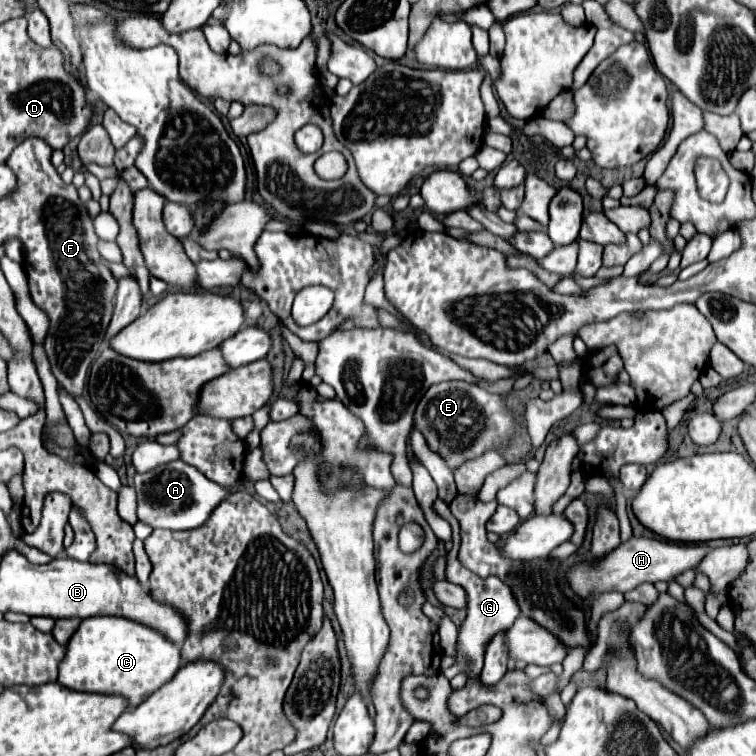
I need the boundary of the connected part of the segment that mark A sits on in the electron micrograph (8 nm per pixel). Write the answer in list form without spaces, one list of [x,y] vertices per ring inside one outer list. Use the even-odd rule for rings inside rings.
[[[174,460],[162,466],[156,466],[150,472],[134,474],[134,490],[138,496],[138,520],[164,530],[192,530],[206,524],[214,508],[226,498],[226,492],[218,488],[212,480],[202,476],[190,464],[182,464],[182,460]]]

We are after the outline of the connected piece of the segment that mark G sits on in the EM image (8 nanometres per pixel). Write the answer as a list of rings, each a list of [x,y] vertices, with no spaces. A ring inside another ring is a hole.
[[[437,498],[434,505],[434,510],[442,518],[447,520],[452,528],[453,547],[448,556],[446,556],[446,580],[460,584],[466,594],[468,594],[468,616],[462,622],[460,630],[458,630],[458,642],[456,642],[456,654],[454,654],[454,664],[444,670],[446,678],[454,678],[456,674],[464,672],[468,678],[478,678],[484,666],[484,654],[488,648],[488,642],[498,634],[504,632],[506,628],[510,628],[510,624],[514,624],[514,620],[518,618],[518,604],[514,604],[514,596],[510,596],[510,588],[506,588],[506,584],[502,584],[498,578],[478,578],[474,576],[470,570],[466,570],[460,562],[458,562],[458,551],[461,543],[460,525],[457,519],[452,515],[449,505],[441,499]]]

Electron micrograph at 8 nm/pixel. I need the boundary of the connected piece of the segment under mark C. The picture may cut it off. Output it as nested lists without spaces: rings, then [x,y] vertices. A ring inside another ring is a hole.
[[[94,616],[94,618],[82,620],[78,630],[70,638],[66,656],[60,664],[58,682],[80,692],[122,694],[130,700],[130,710],[132,710],[138,704],[142,704],[150,694],[154,694],[160,686],[164,686],[170,678],[174,678],[180,666],[182,666],[182,650],[158,630],[144,626],[136,620],[128,620],[124,616]]]

